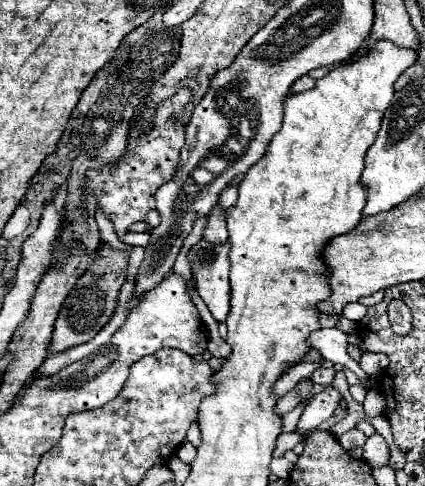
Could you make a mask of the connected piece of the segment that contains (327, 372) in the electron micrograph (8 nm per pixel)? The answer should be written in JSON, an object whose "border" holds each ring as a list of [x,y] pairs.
{"border":[[[320,367],[313,372],[310,378],[314,383],[325,386],[332,383],[335,374],[336,370],[334,369],[334,367],[331,368]]]}

